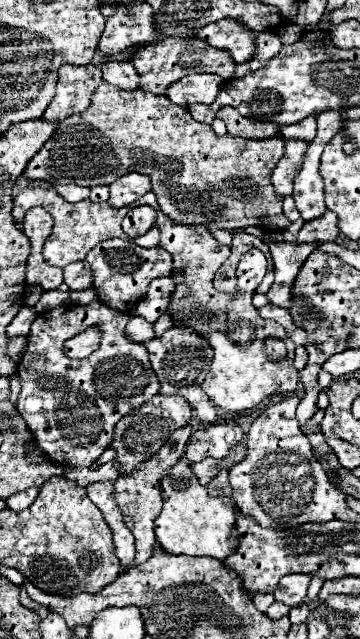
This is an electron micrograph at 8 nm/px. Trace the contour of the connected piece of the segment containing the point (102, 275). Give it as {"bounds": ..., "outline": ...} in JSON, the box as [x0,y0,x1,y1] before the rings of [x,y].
{"bounds":[87,239,173,313],"outline":[[[127,239],[101,241],[87,253],[87,261],[93,269],[93,287],[99,299],[123,313],[131,313],[135,305],[147,295],[147,287],[157,277],[169,277],[173,271],[173,257],[165,249],[143,249]]]}

